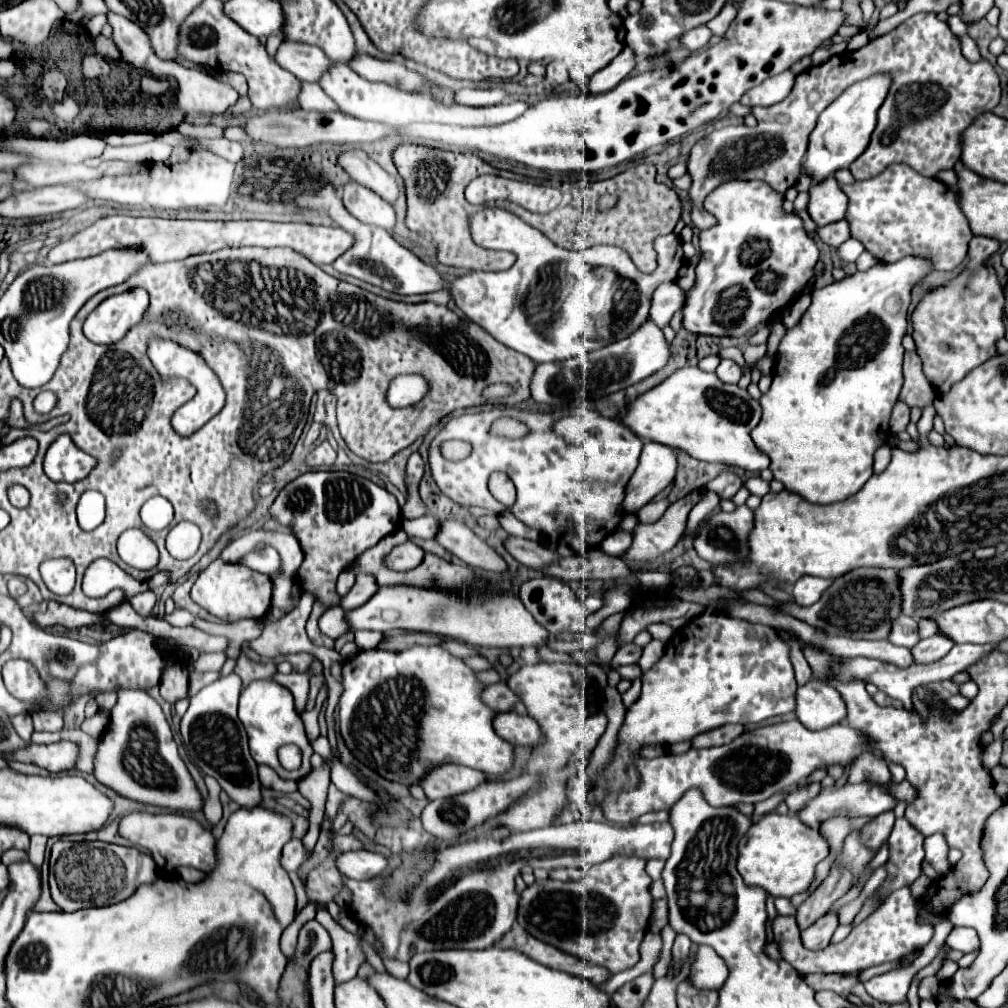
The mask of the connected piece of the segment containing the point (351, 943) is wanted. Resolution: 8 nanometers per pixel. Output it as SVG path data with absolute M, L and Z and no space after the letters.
M308 900L316 904L316 920L324 924L332 936L332 952L334 952L334 984L348 982L356 976L358 966L364 962L364 954L358 946L358 940L354 934L344 930L338 922L332 920L328 910L318 900Z

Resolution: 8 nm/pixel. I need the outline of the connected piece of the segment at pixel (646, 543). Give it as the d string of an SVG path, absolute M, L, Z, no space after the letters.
M706 488L694 490L682 500L668 506L664 516L654 524L638 524L634 530L634 542L624 552L626 562L648 562L670 552L684 532L684 524L692 506L704 496Z

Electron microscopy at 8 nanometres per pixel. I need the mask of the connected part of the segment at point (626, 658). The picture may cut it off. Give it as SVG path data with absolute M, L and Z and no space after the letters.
M626 644L626 646L622 646L622 648L616 652L616 656L612 658L612 668L624 666L624 664L636 664L638 658L640 658L640 654L642 654L642 648L638 648L638 646L634 646L634 644Z

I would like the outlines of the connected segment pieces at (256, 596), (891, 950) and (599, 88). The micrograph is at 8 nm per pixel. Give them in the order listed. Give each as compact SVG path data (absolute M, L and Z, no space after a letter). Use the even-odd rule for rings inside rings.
M214 560L206 570L202 570L192 586L192 600L200 604L204 610L208 610L212 616L220 618L222 622L232 622L238 618L254 618L260 620L268 608L270 608L270 594L272 594L272 584L266 576L258 572L252 572L246 566L240 564L228 564L224 560ZM262 582L262 588L258 586Z
M908 888L892 892L884 904L880 904L862 924L858 924L846 940L840 944L830 944L824 950L808 950L802 940L798 940L798 924L794 916L778 916L772 924L776 932L776 944L780 948L782 960L790 962L800 974L802 972L826 972L826 974L856 974L858 970L880 966L884 962L896 962L906 954L922 950L933 937L934 926L916 922L916 902L908 896Z
M624 46L624 50L608 66L604 66L600 72L596 72L590 78L590 92L602 94L602 92L612 90L616 84L620 84L634 68L634 64L636 64L634 58L636 58L634 50L630 46Z

